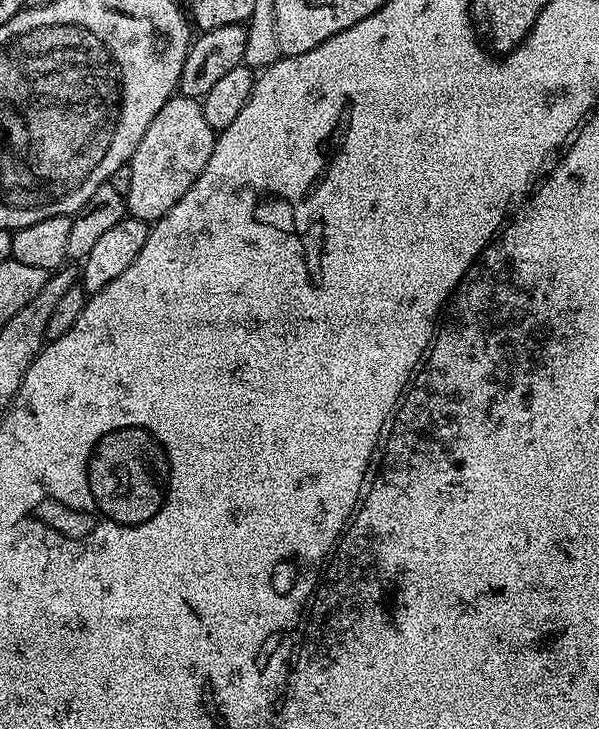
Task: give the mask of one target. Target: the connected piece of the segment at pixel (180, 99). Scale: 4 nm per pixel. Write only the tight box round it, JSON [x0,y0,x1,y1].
[126,94,217,222]

